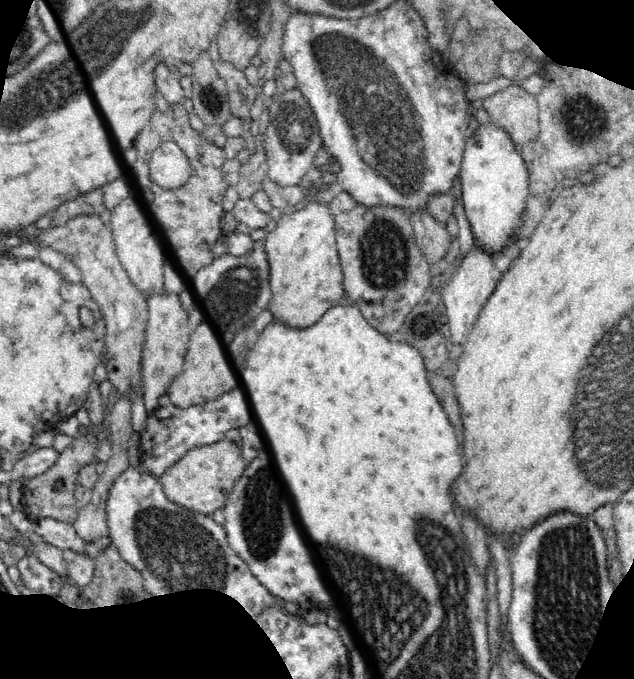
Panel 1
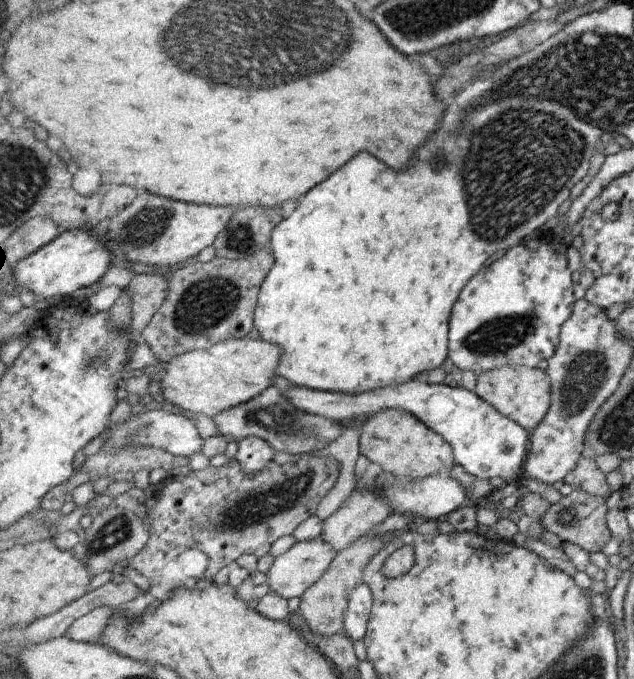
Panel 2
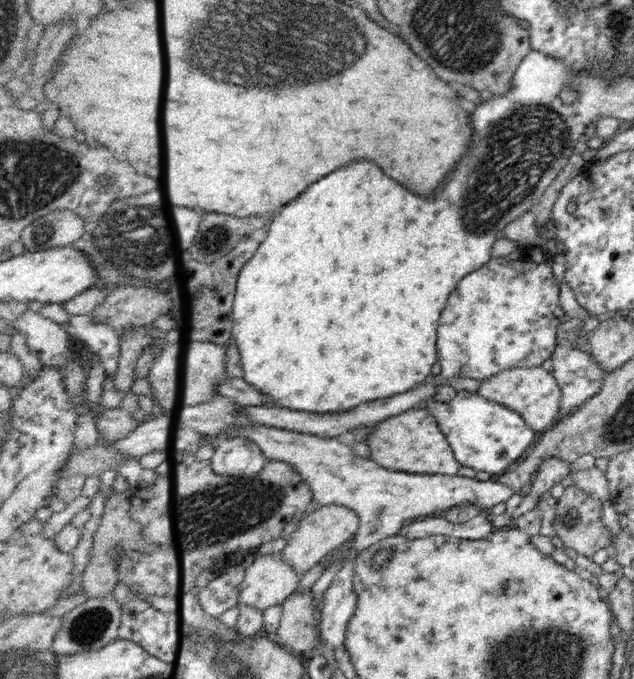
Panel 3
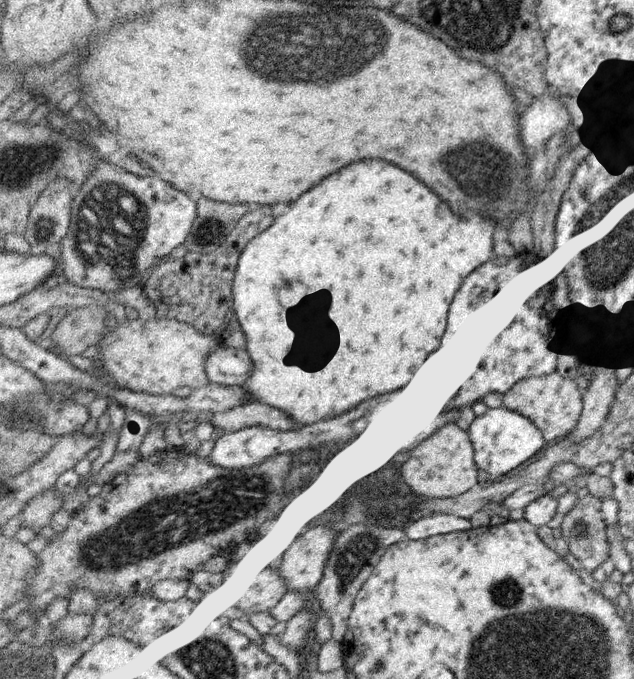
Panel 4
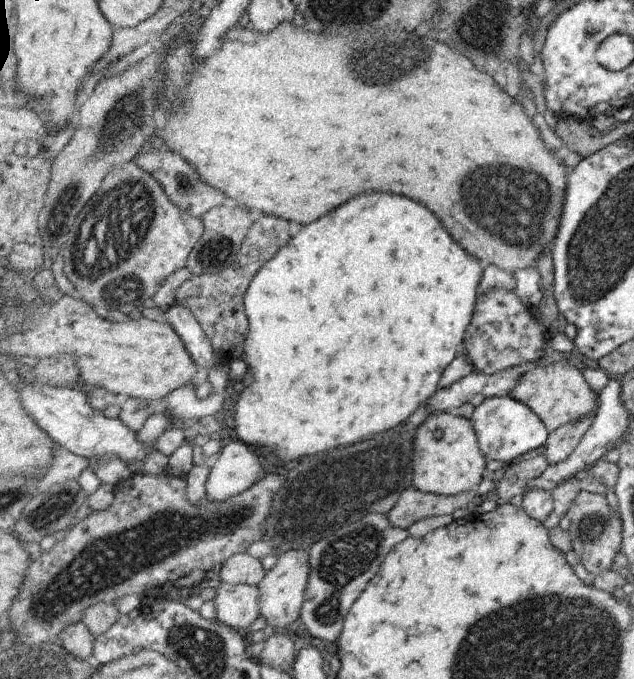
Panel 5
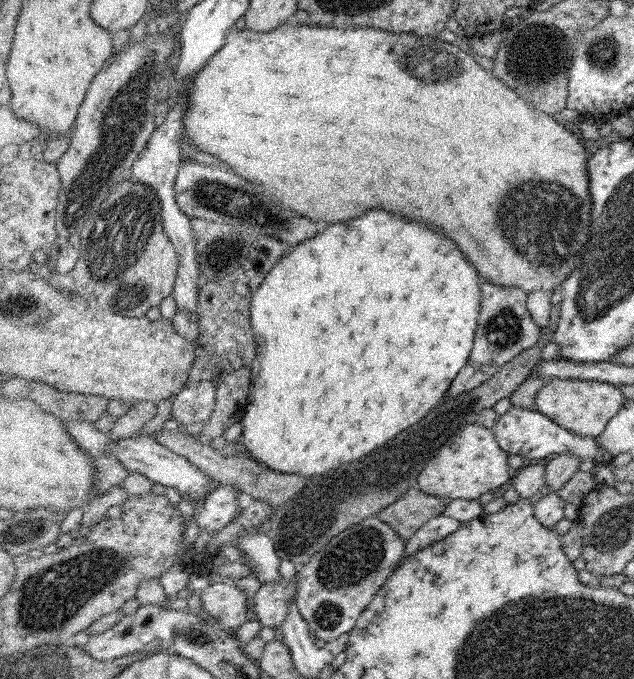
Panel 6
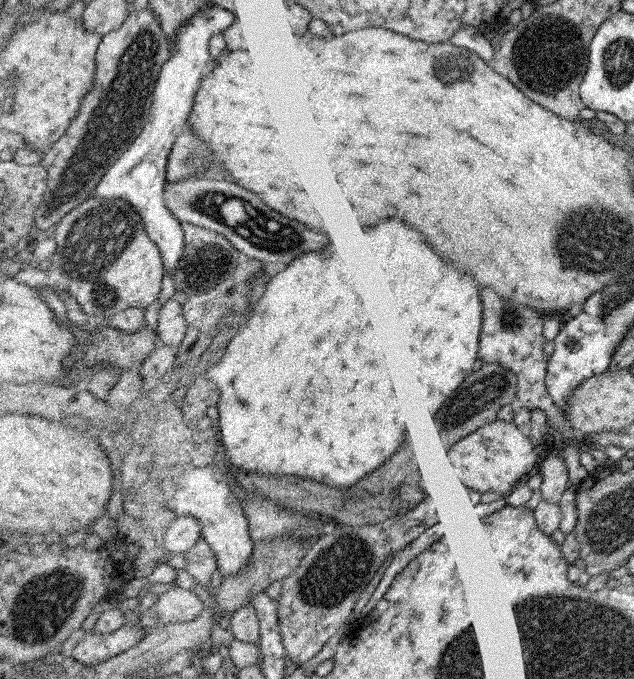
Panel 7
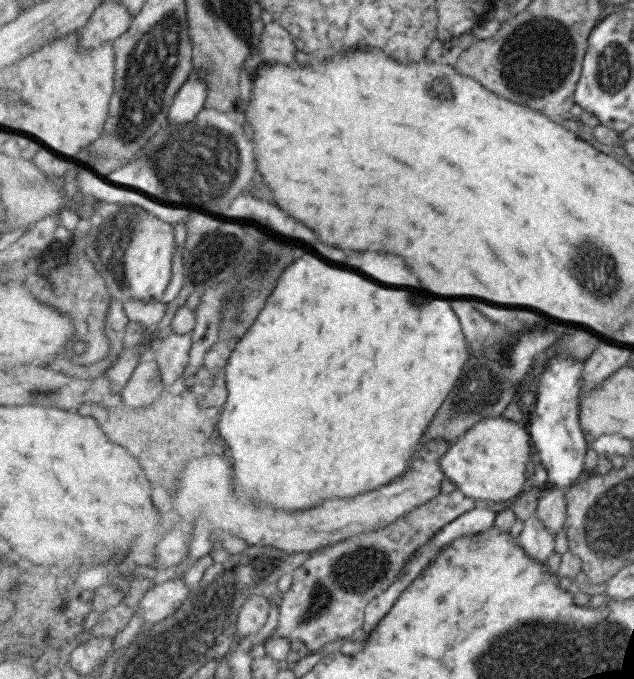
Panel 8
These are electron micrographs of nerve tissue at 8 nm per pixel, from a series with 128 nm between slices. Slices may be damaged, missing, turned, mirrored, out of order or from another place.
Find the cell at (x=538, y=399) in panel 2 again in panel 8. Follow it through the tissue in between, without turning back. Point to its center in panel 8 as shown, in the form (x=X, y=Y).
(x=625, y=405)

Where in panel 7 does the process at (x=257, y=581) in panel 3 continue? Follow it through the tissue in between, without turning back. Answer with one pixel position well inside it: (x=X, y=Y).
(x=180, y=607)

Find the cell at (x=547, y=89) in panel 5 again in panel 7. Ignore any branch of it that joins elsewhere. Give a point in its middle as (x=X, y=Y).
(x=626, y=78)

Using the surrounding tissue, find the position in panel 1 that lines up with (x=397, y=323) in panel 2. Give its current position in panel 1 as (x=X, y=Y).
(x=283, y=427)

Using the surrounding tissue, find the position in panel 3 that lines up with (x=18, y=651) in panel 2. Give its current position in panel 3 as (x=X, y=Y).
(x=28, y=651)

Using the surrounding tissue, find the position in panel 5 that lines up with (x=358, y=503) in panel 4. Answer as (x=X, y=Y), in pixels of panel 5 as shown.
(x=347, y=499)

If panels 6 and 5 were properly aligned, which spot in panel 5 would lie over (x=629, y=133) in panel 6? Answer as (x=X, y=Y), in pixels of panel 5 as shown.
(x=631, y=130)

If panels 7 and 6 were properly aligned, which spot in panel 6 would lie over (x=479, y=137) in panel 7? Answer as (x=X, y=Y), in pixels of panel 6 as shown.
(x=467, y=141)

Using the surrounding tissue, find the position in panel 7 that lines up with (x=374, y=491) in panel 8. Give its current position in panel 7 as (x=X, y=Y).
(x=362, y=501)

